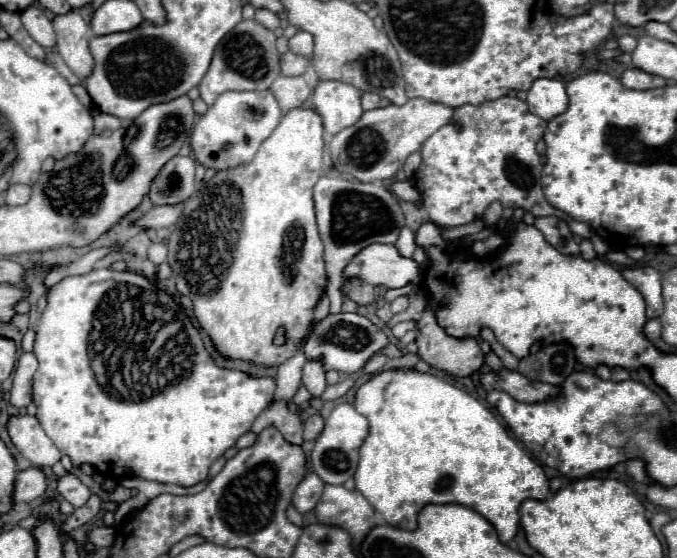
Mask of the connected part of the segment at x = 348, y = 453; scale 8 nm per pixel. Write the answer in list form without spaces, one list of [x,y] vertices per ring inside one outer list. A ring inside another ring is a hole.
[[[339,404],[333,408],[329,418],[325,420],[325,430],[317,438],[313,452],[311,452],[311,464],[313,472],[325,482],[325,484],[345,484],[349,478],[353,478],[359,462],[359,448],[361,442],[369,434],[369,422],[365,416],[357,414],[353,404]]]

